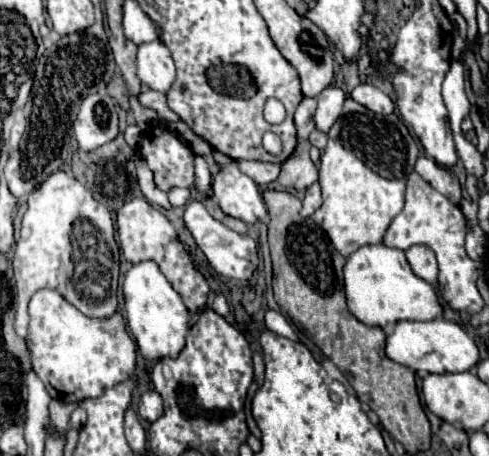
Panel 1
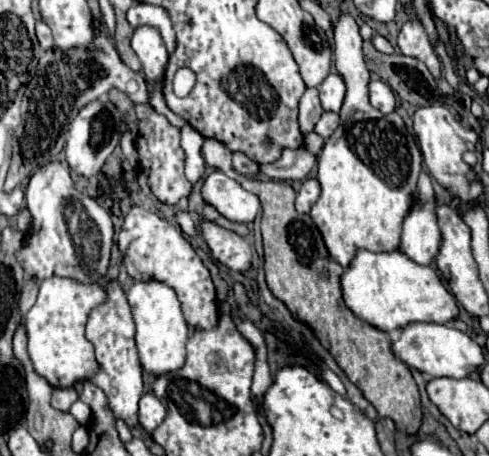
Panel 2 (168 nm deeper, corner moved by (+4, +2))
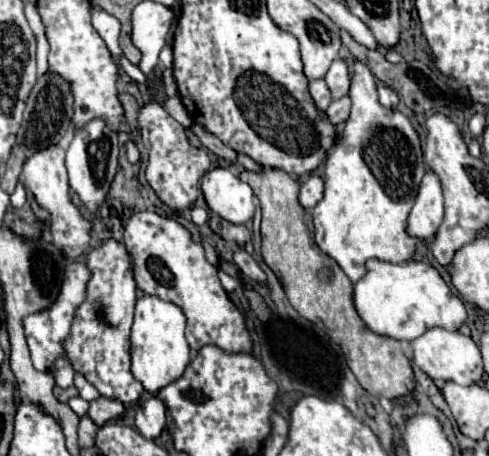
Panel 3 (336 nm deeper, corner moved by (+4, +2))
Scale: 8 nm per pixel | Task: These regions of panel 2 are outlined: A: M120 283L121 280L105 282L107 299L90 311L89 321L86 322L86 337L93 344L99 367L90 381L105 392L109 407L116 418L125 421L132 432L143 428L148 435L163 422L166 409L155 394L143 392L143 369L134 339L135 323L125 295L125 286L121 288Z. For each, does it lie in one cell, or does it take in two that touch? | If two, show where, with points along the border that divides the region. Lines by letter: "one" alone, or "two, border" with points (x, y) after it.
A: two, border (143, 392), (137, 403), (139, 427)

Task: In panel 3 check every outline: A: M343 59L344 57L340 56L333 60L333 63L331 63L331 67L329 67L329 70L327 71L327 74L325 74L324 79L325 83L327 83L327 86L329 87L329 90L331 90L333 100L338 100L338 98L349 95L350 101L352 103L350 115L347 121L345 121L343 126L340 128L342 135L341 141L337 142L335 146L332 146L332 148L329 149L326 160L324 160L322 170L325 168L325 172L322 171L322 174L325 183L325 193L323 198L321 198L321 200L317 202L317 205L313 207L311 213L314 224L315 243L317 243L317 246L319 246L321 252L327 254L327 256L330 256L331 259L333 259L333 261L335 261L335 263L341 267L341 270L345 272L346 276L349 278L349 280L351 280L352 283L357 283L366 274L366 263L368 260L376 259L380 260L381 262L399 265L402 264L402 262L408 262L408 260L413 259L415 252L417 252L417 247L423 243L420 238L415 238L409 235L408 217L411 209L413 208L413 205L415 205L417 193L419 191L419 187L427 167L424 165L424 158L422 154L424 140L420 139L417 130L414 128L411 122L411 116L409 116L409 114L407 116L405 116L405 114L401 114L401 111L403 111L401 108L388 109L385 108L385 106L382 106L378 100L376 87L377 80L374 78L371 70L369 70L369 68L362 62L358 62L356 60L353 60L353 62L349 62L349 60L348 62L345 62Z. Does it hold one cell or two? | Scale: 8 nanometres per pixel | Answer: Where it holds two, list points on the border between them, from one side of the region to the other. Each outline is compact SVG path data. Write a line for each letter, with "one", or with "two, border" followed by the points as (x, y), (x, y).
A: two, border (351, 62), (349, 65), (350, 85), (348, 94)

